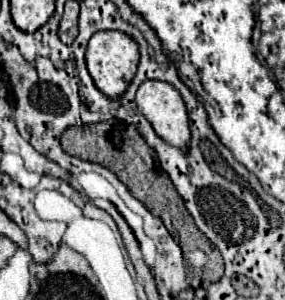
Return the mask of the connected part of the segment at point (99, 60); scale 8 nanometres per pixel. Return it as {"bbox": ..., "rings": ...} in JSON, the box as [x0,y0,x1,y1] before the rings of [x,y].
{"bbox":[86,32,138,100],"rings":[[[96,32],[90,42],[88,42],[88,50],[86,50],[86,66],[88,72],[94,80],[94,86],[106,94],[110,100],[118,100],[118,96],[122,96],[122,92],[126,92],[126,88],[130,86],[130,80],[136,74],[138,68],[138,44],[126,36],[124,32]]]}

